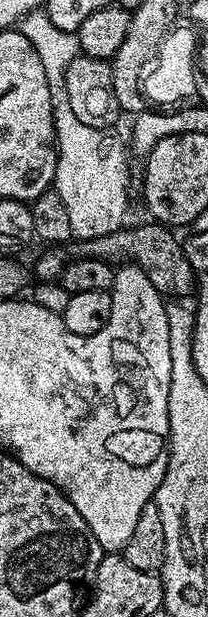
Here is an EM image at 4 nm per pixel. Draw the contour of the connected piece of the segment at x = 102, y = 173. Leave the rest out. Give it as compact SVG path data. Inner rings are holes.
M72 108L54 110L54 141L58 148L58 159L53 189L57 190L60 200L64 200L64 208L68 208L68 221L72 224L74 238L78 240L108 236L123 229L125 223L122 221L126 218L130 176L126 168L126 154L110 133L109 129L97 130L84 124L84 120L79 120Z

